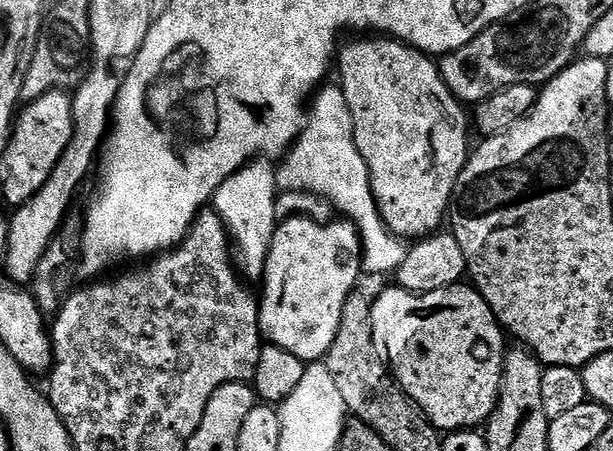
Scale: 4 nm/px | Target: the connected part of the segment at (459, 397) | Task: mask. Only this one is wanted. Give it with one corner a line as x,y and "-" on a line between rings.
389,285
372,300
374,341
382,345
396,382
441,433
487,424
504,386
506,332
475,286
464,286
413,295

